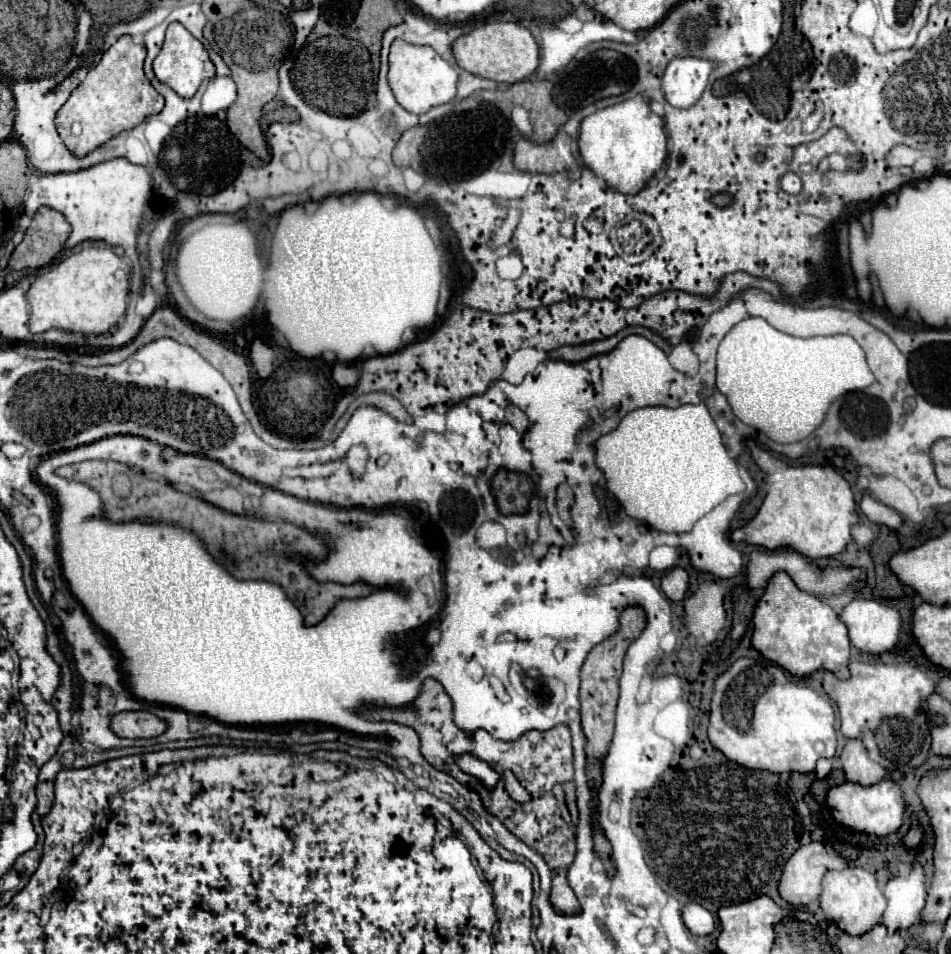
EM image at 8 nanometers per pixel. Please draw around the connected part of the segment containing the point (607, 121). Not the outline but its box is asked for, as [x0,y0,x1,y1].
[578,94,666,194]

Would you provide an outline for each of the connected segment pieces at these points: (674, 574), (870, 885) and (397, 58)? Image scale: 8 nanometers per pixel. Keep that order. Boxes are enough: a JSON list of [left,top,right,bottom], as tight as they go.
[[662,568,688,602],[820,866,886,934],[388,38,458,114]]

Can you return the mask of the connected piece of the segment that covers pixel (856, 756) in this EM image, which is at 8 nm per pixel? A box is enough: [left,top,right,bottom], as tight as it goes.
[840,738,886,786]

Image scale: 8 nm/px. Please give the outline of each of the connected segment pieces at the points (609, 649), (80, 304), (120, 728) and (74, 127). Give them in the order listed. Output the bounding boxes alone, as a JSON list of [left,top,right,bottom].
[[580,606,646,758],[28,248,130,334],[110,712,166,738],[56,36,164,158]]

